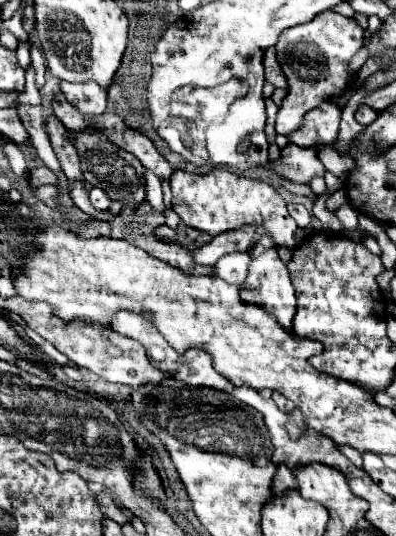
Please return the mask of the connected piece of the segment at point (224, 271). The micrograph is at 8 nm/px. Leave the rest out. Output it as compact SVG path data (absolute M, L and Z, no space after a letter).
M229 253L217 261L217 265L213 267L213 277L241 285L245 281L247 267L249 267L249 253Z

